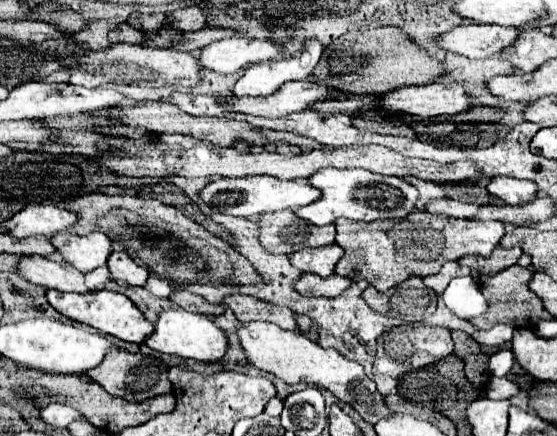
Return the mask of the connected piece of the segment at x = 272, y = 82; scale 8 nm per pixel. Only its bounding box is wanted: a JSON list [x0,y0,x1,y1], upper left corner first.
[233,38,323,96]

